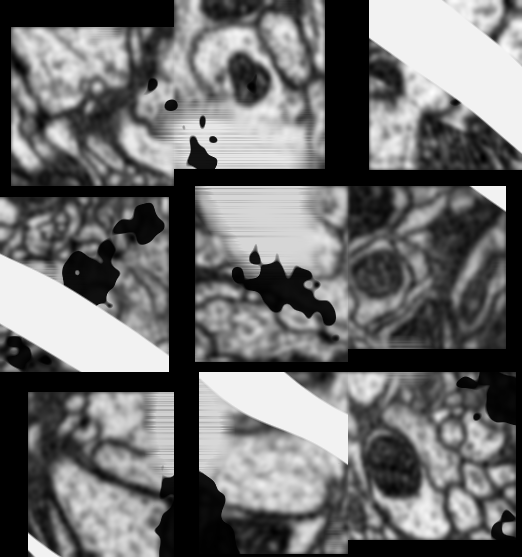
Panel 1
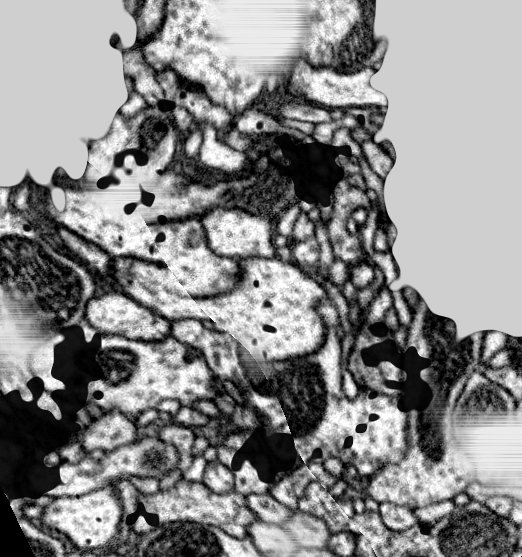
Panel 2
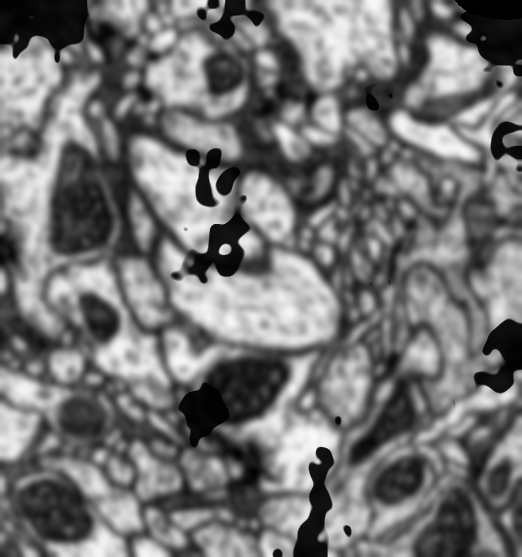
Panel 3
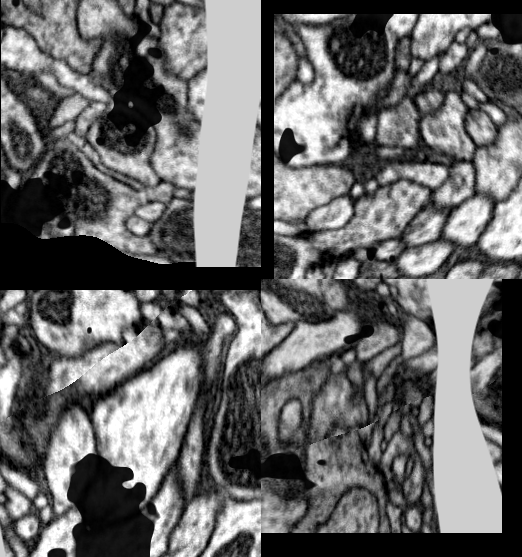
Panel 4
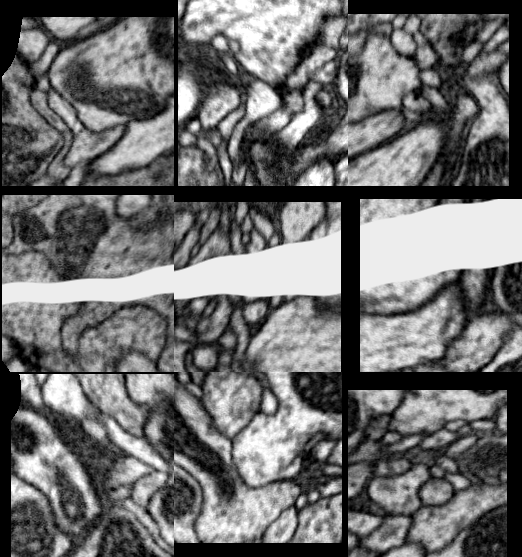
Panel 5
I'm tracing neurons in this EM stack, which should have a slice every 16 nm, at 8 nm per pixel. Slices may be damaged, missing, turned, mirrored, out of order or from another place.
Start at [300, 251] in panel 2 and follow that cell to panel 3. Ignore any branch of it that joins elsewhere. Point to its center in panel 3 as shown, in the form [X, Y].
[323, 254]

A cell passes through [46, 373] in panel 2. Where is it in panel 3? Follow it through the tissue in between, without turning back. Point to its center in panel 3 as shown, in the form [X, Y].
[90, 295]

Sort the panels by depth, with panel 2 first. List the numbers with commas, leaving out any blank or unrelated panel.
2, 1, 5, 4, 3

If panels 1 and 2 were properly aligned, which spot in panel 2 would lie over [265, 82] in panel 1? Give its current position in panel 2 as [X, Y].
[129, 356]

